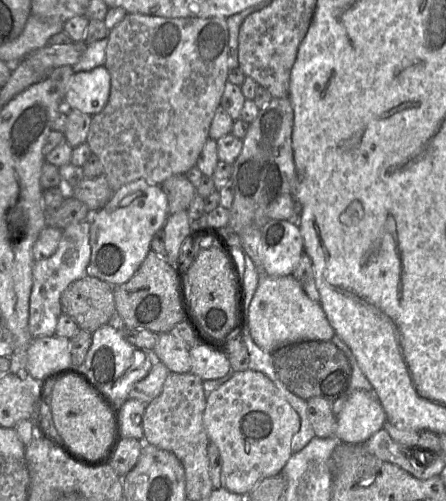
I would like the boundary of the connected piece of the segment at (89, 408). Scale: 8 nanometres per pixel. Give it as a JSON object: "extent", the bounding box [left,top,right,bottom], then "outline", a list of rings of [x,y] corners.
{"extent":[51,375,112,459],"outline":[[[68,375],[56,380],[51,394],[51,411],[58,435],[74,453],[89,459],[104,454],[112,439],[112,417],[107,407],[78,377]]]}

